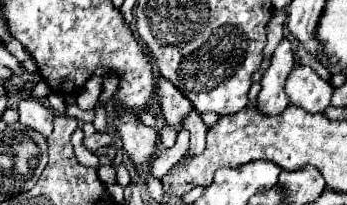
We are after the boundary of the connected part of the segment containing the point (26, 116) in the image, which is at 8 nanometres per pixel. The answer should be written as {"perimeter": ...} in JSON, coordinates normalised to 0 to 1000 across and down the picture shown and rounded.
{"perimeter":[[[63,483],[52,541],[63,610],[115,639],[121,668],[138,668],[150,649],[156,551],[138,522],[127,522],[127,502],[110,502],[104,483]]]}

